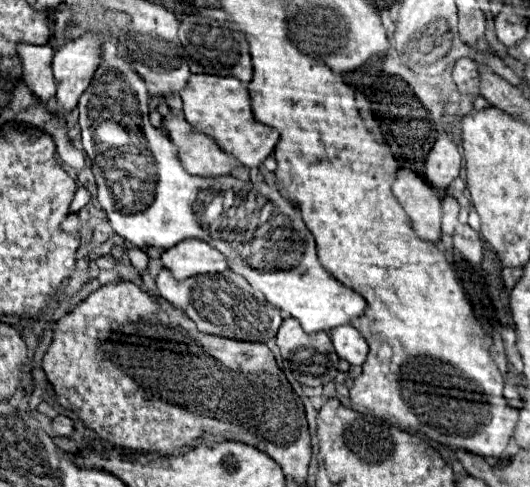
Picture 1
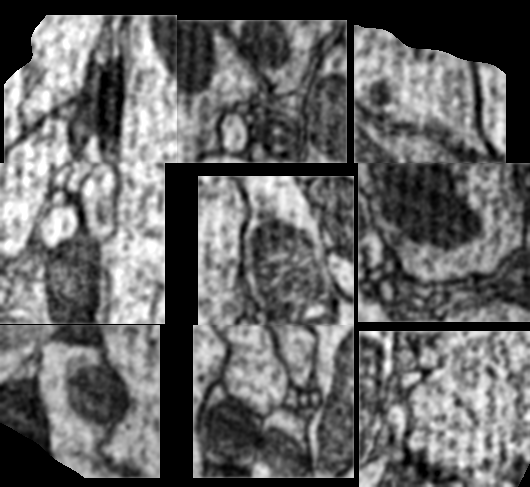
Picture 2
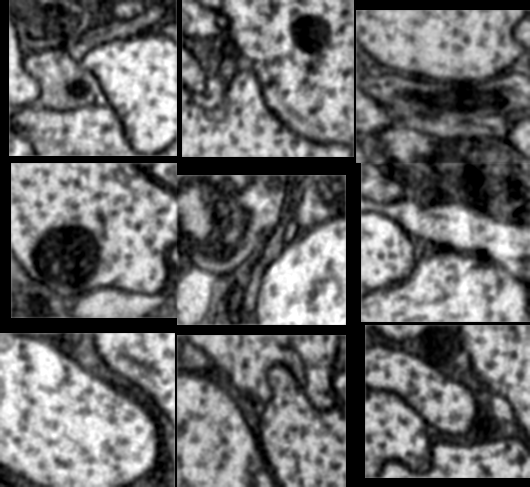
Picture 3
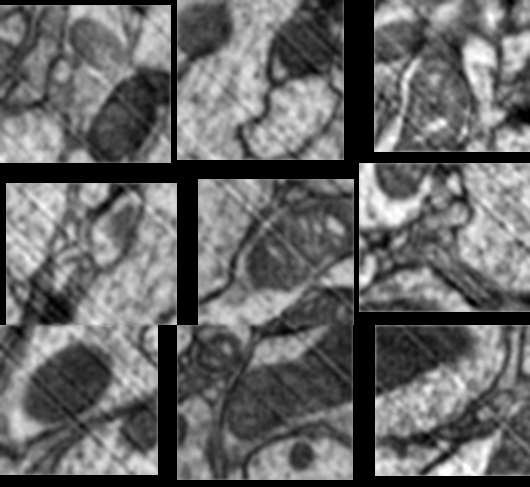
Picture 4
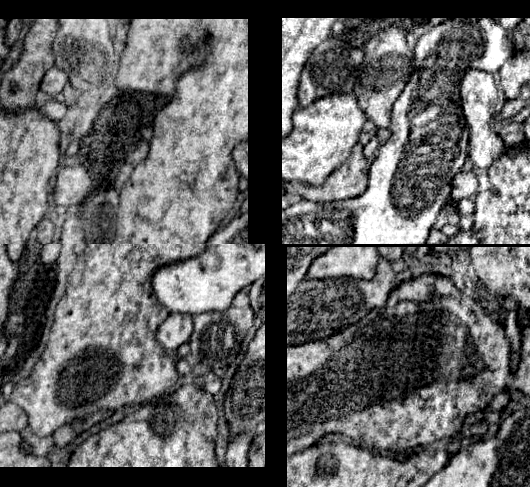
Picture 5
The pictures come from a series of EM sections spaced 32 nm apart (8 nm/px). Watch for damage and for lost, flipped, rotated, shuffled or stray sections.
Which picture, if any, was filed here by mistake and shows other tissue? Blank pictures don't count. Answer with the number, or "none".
3

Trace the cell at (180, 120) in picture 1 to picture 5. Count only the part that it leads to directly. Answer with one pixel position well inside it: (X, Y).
(348, 181)

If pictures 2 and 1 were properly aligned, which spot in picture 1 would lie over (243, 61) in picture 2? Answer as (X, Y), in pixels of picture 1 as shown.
(377, 413)

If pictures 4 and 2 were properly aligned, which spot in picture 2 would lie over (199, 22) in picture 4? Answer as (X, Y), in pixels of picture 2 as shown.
(93, 398)

